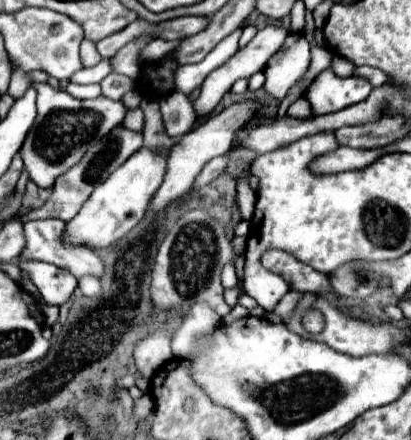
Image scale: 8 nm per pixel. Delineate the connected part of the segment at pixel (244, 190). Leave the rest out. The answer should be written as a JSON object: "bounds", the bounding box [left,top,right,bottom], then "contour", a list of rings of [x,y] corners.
{"bounds":[236,169,256,221],"contour":[[[250,169],[245,170],[243,177],[238,178],[236,184],[236,201],[239,204],[239,209],[241,211],[241,217],[243,220],[250,221],[253,217],[253,212],[256,203],[256,193],[250,189],[248,184],[247,177],[250,174]]]}

